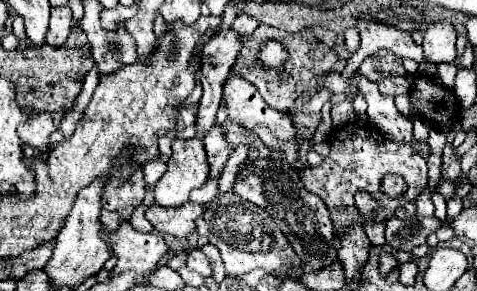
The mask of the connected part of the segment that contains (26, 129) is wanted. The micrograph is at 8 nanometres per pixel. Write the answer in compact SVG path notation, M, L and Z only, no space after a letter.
M47 114L45 118L31 118L25 124L19 126L19 138L25 144L35 146L39 152L47 152L49 146L49 136L59 130L59 124L53 120L51 114Z

